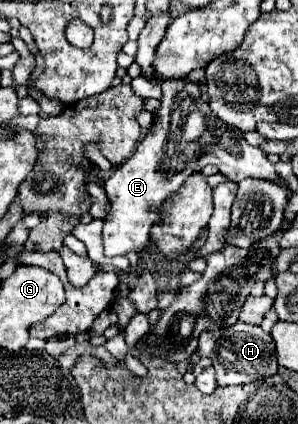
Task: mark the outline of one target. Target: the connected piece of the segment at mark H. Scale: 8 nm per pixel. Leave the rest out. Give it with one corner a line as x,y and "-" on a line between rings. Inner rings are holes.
236,322
234,326
228,326
224,330
204,332
200,336
198,352
202,356
208,356
214,360
218,386
230,386
230,384
240,386
240,384
258,382
268,376
274,376
278,370
272,336
268,332
264,332
260,326
252,326
252,324
244,324
244,322

